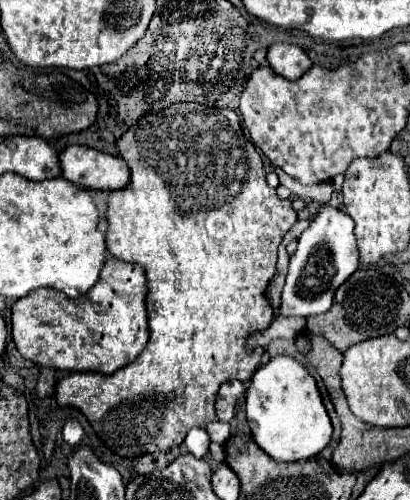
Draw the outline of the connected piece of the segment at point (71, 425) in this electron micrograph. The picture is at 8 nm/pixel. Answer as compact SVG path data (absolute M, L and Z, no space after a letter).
M66 419L66 425L64 425L64 441L66 441L68 445L76 447L76 445L80 443L82 435L84 435L84 431L82 431L80 423L78 423L76 419Z

